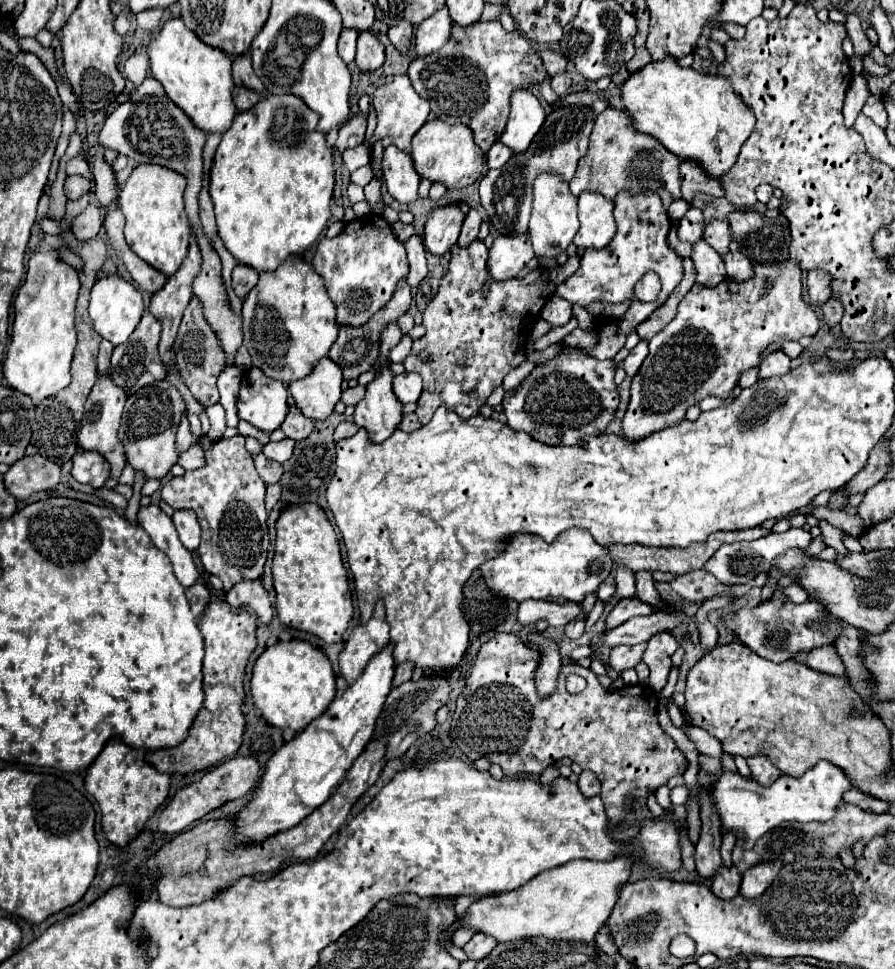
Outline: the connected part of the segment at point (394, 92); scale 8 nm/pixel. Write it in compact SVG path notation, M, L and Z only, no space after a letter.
M398 74L398 76L394 76L392 82L386 82L386 84L378 86L372 94L372 104L376 106L378 124L374 128L370 144L382 142L382 148L388 148L388 146L394 144L402 152L410 152L410 148L412 148L410 140L424 126L424 122L428 120L428 112L430 112L430 106L426 104L426 100L422 100L418 96L410 78L406 74Z

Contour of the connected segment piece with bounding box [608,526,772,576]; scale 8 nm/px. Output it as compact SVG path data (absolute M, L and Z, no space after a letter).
M762 526L758 528L746 528L746 530L738 530L738 532L714 532L710 534L710 538L706 542L698 542L698 544L690 544L688 548L654 548L654 546L642 546L642 544L614 544L608 548L614 564L622 564L626 568L630 568L632 572L638 572L638 570L650 570L654 572L656 568L662 570L662 572L670 572L672 568L672 574L676 576L682 576L682 574L688 574L692 572L694 568L702 568L706 564L706 560L710 560L710 556L714 556L714 552L722 546L722 544L730 544L730 542L740 542L740 540L756 540L760 536L766 536L770 534L772 530L766 530Z

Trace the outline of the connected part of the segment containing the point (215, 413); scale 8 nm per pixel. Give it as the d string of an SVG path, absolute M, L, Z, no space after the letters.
M214 404L214 406L206 408L206 414L208 414L208 418L210 418L208 438L210 438L212 442L216 442L216 440L222 438L224 430L226 430L226 412L224 412L224 408L222 408L220 404Z

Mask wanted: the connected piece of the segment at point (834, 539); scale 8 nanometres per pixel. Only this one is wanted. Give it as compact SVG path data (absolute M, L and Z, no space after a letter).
M820 520L820 530L822 530L822 536L824 536L826 544L832 546L838 554L846 554L846 552L848 552L848 550L844 548L844 544L842 544L842 532L840 532L838 528L834 528L834 526L830 526L828 522Z

